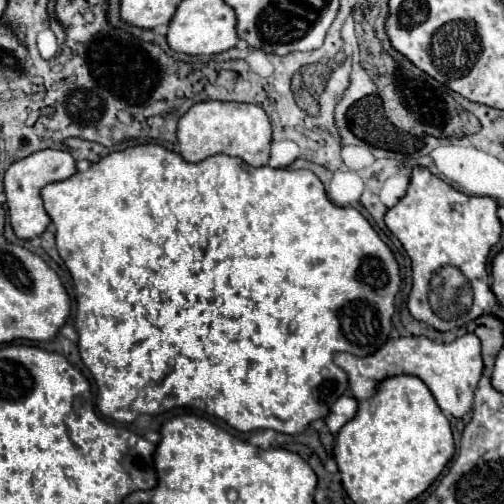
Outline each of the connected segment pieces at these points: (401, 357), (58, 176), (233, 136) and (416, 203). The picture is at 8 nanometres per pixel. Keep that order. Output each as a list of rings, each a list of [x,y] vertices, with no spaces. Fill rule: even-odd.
[[[465,334],[449,344],[437,344],[425,336],[411,338],[389,338],[383,348],[379,348],[373,356],[357,358],[353,354],[335,354],[335,364],[349,374],[349,388],[357,400],[367,400],[375,394],[379,382],[391,376],[411,374],[425,382],[425,386],[435,396],[439,408],[445,414],[455,418],[465,416],[473,406],[473,396],[477,384],[483,374],[483,358],[481,358],[481,342],[475,334]]]
[[[39,150],[9,166],[9,170],[5,172],[5,196],[7,196],[7,206],[9,206],[9,220],[17,238],[31,240],[45,232],[51,218],[43,208],[41,188],[51,182],[67,180],[75,172],[77,172],[75,160],[67,150]]]
[[[199,102],[181,116],[177,126],[179,152],[185,162],[201,162],[215,154],[229,154],[245,160],[249,166],[265,166],[271,148],[271,124],[263,108],[241,102]]]
[[[423,166],[413,168],[411,184],[405,194],[393,208],[389,208],[385,216],[387,228],[401,240],[403,248],[407,250],[411,262],[413,262],[413,290],[409,294],[409,312],[413,318],[433,326],[435,330],[442,332],[451,330],[451,321],[443,321],[431,314],[431,306],[427,306],[427,282],[431,280],[431,274],[443,266],[457,266],[463,274],[467,274],[467,280],[475,290],[475,302],[473,312],[471,309],[462,319],[463,323],[475,320],[483,314],[501,314],[501,306],[497,304],[497,298],[489,286],[489,252],[501,238],[501,222],[497,218],[499,204],[493,198],[479,198],[479,196],[467,196],[435,174],[431,174]]]

